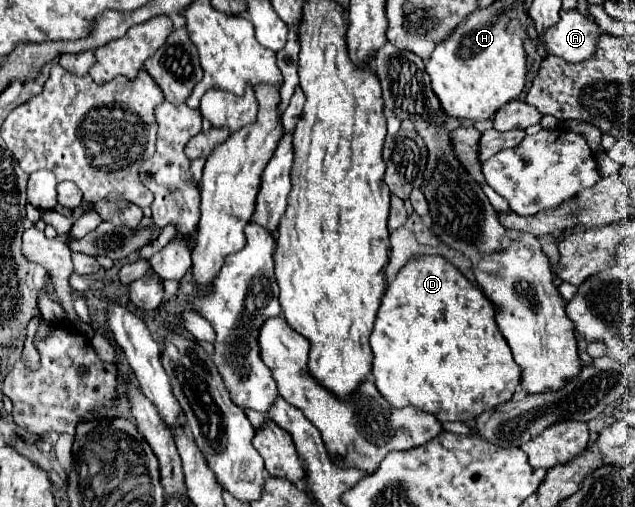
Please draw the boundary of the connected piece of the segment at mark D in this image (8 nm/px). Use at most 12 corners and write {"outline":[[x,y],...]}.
{"outline":[[442,255],[388,283],[370,347],[394,407],[466,421],[520,367]]}

